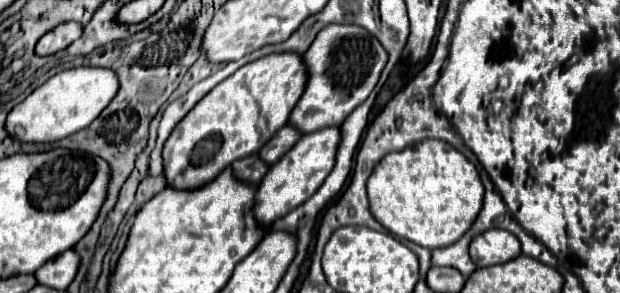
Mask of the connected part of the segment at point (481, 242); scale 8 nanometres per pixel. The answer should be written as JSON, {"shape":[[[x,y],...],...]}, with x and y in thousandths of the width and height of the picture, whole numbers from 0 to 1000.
{"shape":[[[810,778],[784,785],[758,826],[758,881],[771,915],[810,901],[839,874],[839,826],[829,799]]]}

